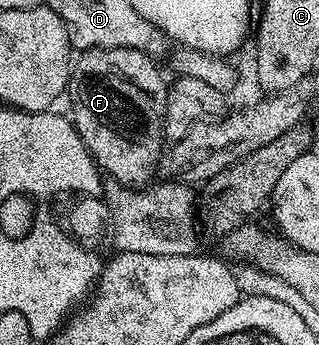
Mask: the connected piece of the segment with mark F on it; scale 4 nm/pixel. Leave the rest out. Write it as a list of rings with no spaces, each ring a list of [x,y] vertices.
[[[97,47],[81,52],[72,63],[68,91],[71,96],[74,94],[74,127],[84,145],[88,145],[90,155],[99,168],[105,174],[107,171],[109,178],[123,187],[145,188],[155,178],[164,154],[162,126],[166,116],[168,79],[162,76],[161,69],[154,63],[157,62],[143,51],[127,47]]]

